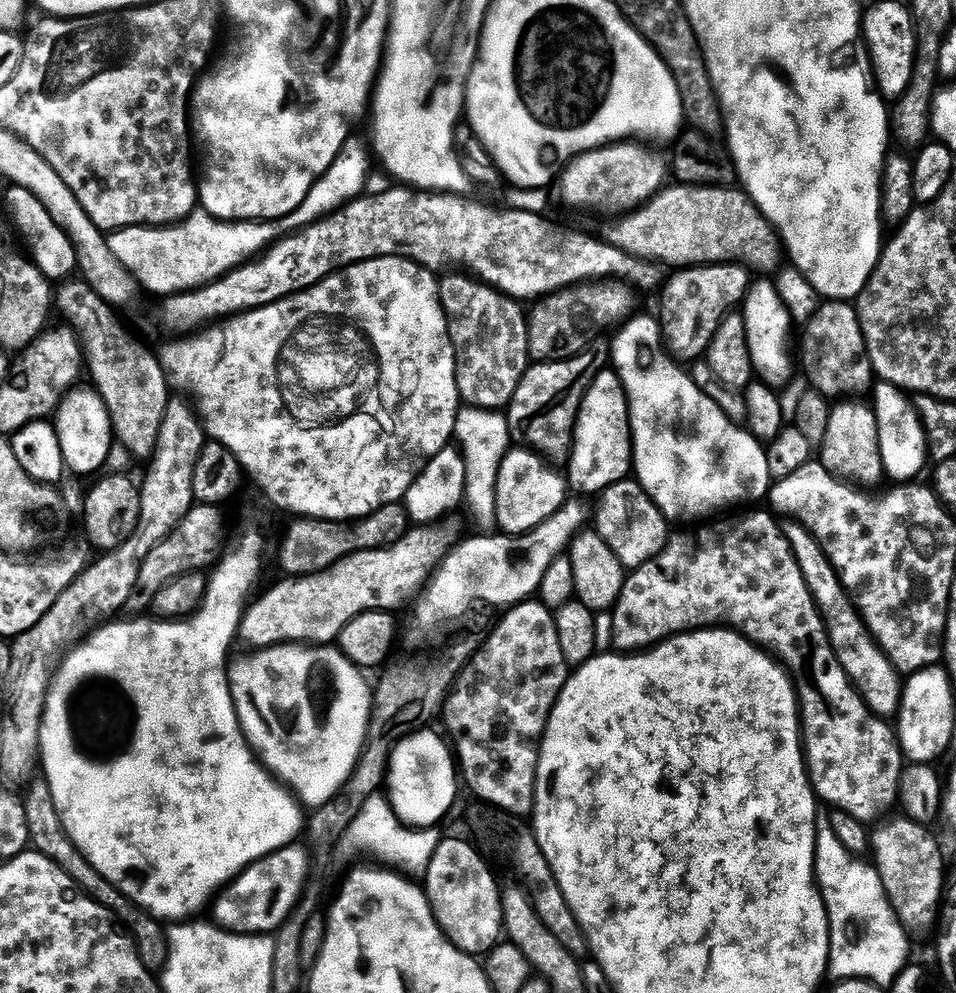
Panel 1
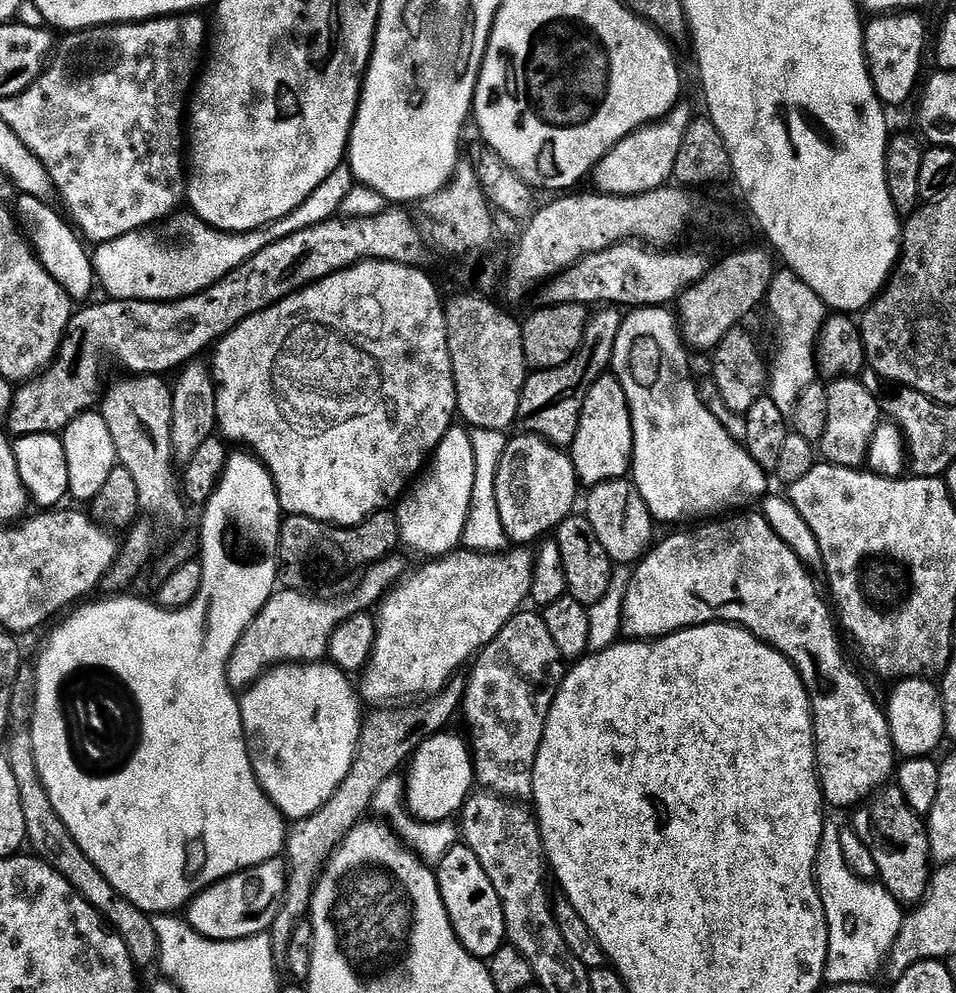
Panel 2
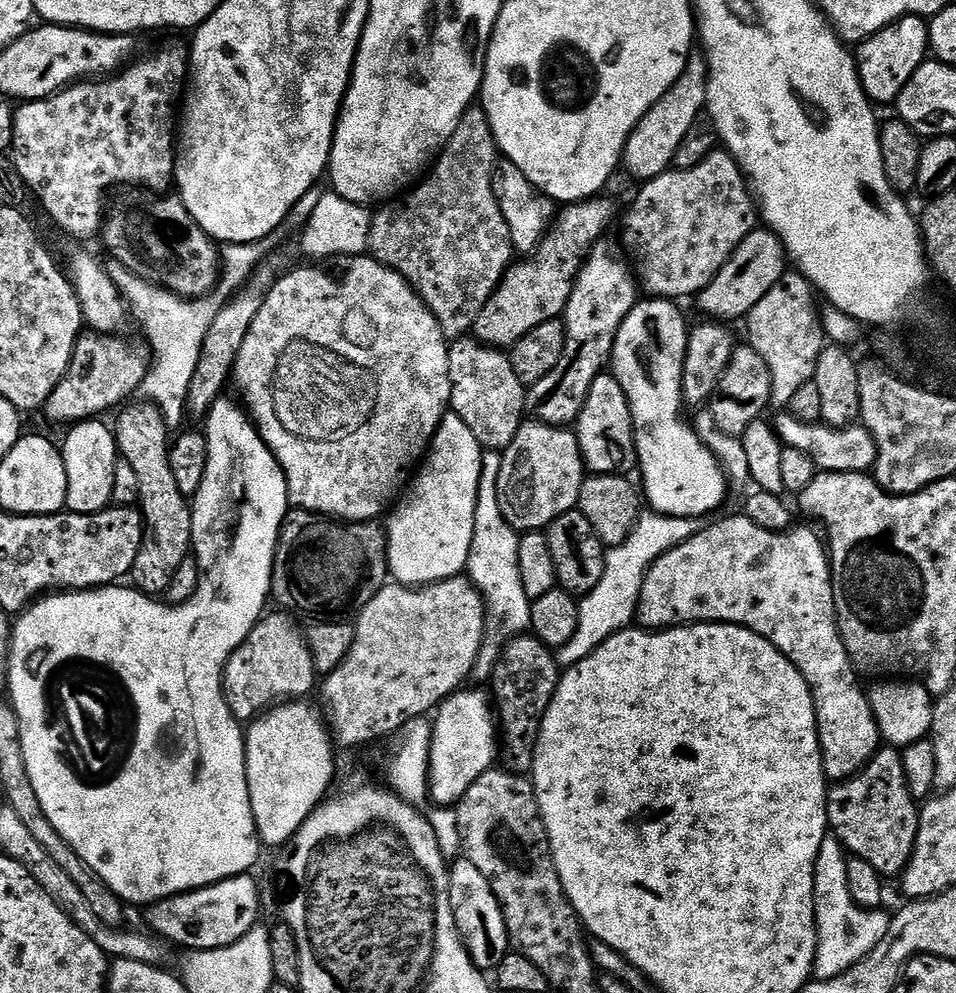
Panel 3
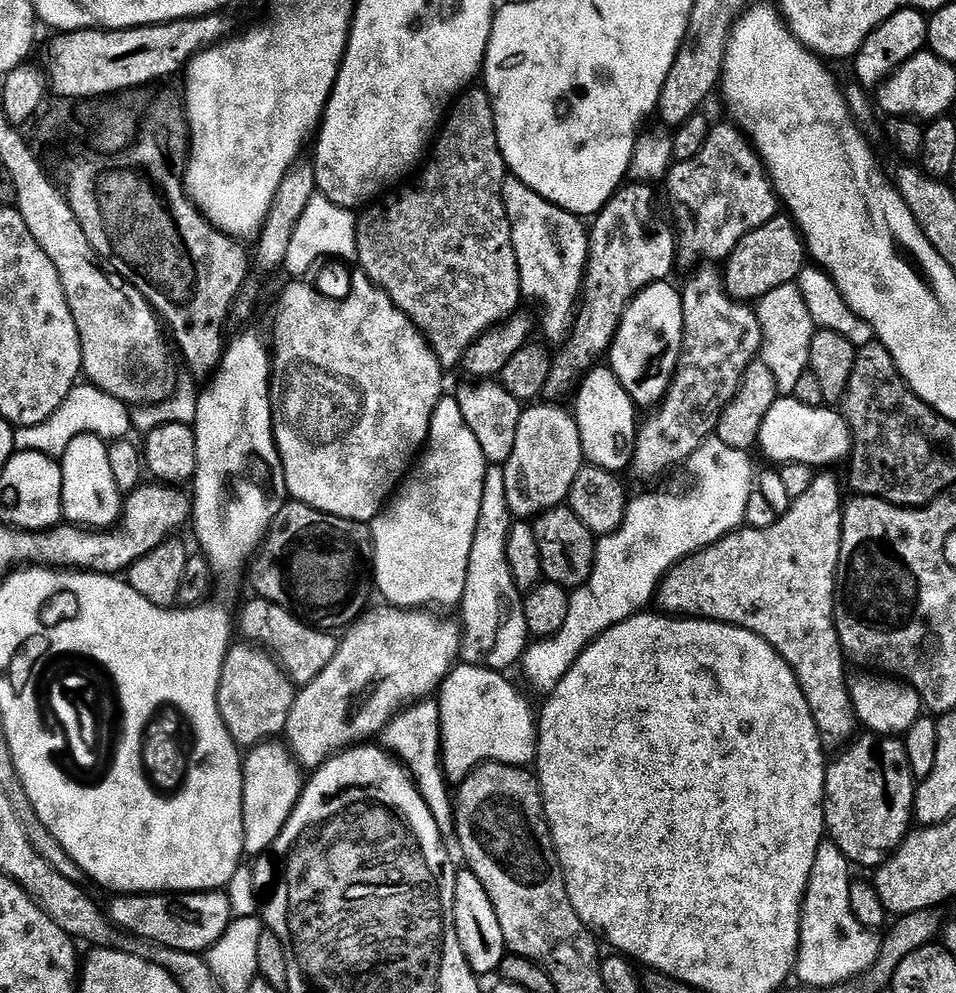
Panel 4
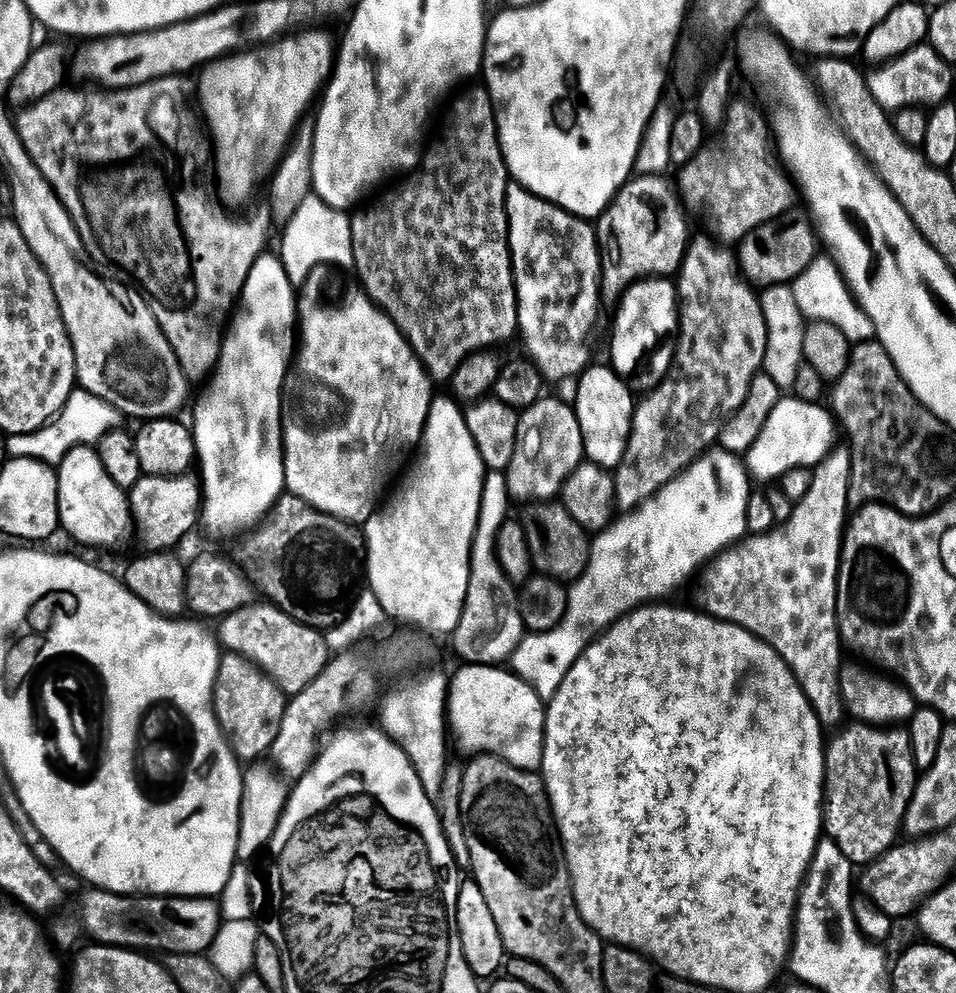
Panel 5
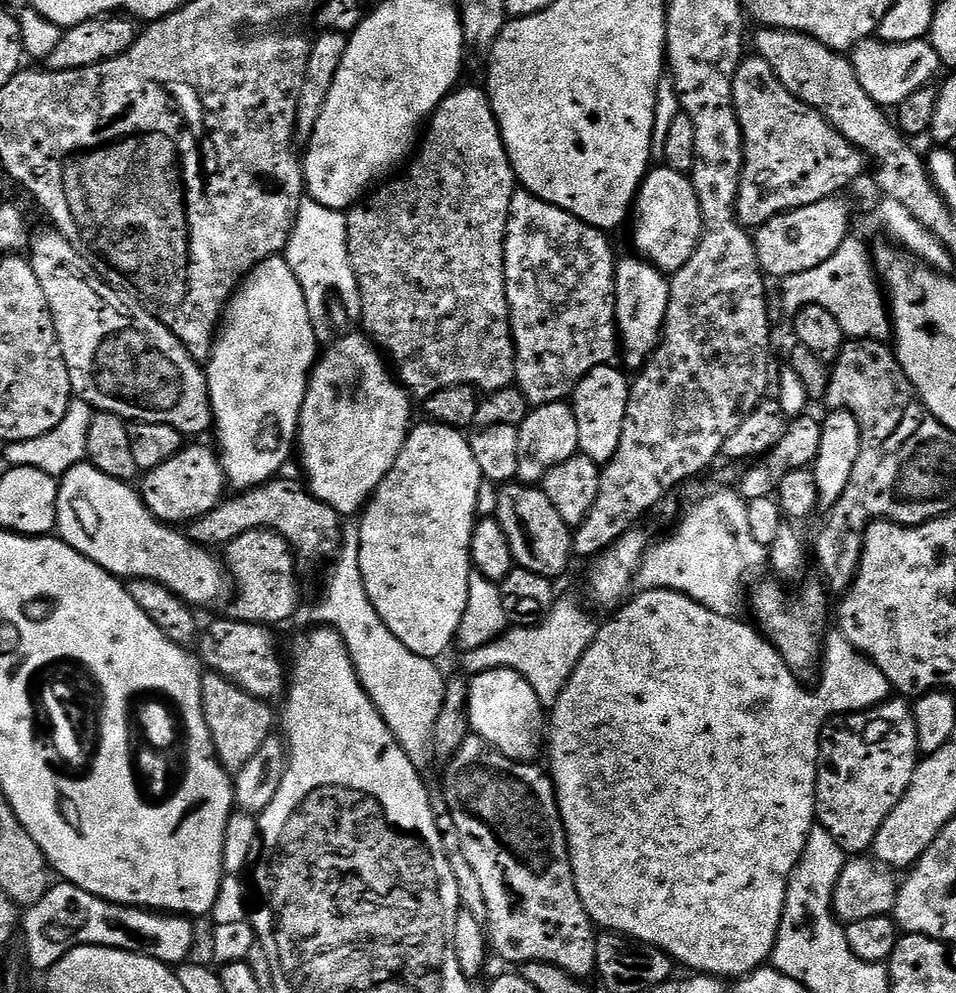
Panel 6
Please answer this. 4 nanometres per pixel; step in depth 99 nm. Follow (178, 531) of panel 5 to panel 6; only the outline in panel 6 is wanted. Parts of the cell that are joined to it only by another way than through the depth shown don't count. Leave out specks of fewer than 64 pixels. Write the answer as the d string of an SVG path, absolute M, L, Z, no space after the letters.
M192 442L181 448L170 462L162 462L153 472L143 473L138 484L140 499L157 520L169 526L184 526L202 514L210 514L225 499L226 477L224 465L215 451Z

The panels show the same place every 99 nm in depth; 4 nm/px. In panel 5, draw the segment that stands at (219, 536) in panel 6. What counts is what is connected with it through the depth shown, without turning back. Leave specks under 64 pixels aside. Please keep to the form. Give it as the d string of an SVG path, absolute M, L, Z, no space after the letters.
M285 494L249 536L252 537L248 540L248 560L252 563L255 583L262 586L271 603L311 628L331 630L343 622L360 595L366 576L366 537L357 525L320 512L302 498Z

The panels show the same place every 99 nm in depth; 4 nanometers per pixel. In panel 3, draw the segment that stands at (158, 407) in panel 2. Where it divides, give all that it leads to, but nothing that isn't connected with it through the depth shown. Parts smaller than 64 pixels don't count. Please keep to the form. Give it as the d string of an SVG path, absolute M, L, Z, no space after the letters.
M131 404L119 413L121 416L114 423L119 455L130 462L138 478L138 507L144 517L144 537L138 558L134 558L130 580L145 596L160 598L166 586L170 586L178 566L182 566L192 552L192 505L189 497L178 490L178 482L174 482L174 472L170 470L170 435L163 414L152 404Z

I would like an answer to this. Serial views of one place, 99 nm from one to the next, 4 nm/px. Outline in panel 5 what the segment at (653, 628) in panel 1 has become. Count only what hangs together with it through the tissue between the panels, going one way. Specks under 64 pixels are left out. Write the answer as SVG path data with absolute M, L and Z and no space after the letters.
M834 447L814 468L810 488L803 499L795 501L793 516L788 523L760 536L749 535L740 544L718 556L707 567L708 574L704 578L703 607L707 615L725 620L728 624L737 624L775 650L788 663L789 670L802 686L814 714L828 730L843 725L846 720L844 701L840 694L842 641L836 617L836 580L840 577L840 549L850 520L848 495L852 449L843 447Z

